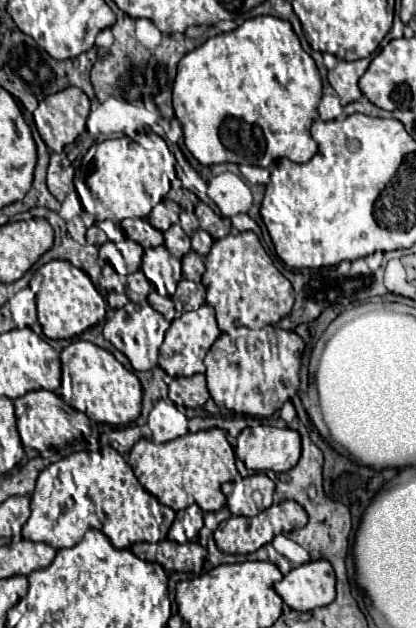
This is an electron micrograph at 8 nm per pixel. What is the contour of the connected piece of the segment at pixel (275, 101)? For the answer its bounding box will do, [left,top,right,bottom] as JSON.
[173,16,321,166]

